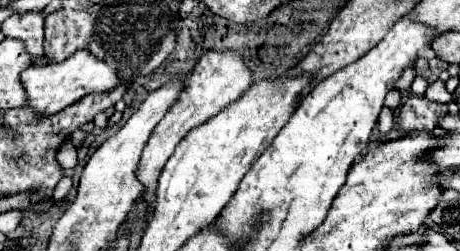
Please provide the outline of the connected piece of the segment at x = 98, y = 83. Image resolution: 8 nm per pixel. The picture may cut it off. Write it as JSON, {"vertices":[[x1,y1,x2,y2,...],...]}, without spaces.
{"vertices":[[87,50,75,52,71,58,59,64,45,64,45,66,29,66,25,72,21,72,21,82,27,92,27,106,37,116,53,116,67,108,69,104,77,102,85,94,91,92,105,92,119,84,117,72,109,68,105,62,91,56]]}

